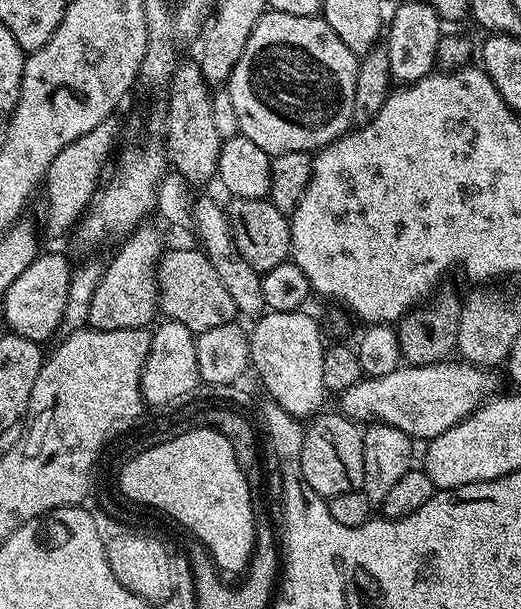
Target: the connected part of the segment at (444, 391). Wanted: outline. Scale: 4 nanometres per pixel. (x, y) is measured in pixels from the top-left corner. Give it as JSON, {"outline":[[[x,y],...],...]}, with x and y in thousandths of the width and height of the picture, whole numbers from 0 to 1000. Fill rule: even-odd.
{"outline":[[[891,593],[829,596],[810,603],[768,599],[743,617],[697,619],[674,639],[653,644],[653,680],[679,691],[714,691],[772,706],[793,724],[821,724],[858,711],[881,691],[921,668],[935,652],[956,647],[954,614],[946,606]]]}

